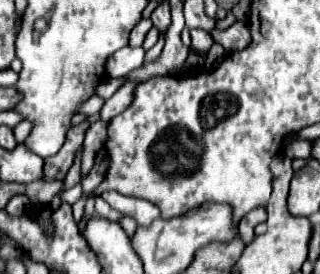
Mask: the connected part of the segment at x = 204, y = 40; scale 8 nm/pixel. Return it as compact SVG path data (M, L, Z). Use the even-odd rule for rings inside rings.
M192 29L190 31L190 37L192 37L192 47L198 53L208 53L208 49L214 43L214 39L206 31L200 31L200 29Z

